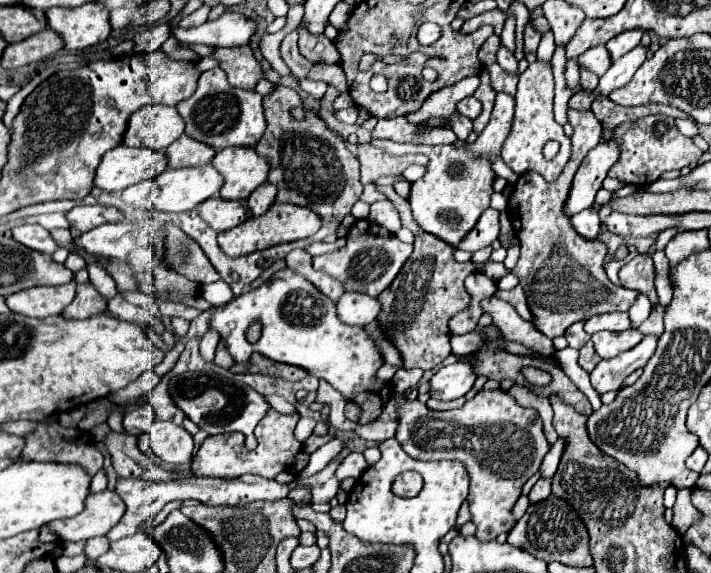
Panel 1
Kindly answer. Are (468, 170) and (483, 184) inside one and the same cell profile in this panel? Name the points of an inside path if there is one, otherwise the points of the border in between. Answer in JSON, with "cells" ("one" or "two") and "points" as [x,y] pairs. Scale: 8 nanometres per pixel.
{"cells":"one","points":[[479,173]]}

